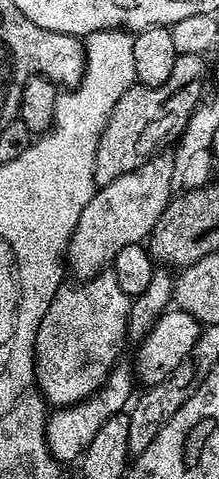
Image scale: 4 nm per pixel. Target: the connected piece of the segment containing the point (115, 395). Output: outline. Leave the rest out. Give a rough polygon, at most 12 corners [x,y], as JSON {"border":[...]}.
{"border":[[118,363],[88,401],[54,408],[45,428],[59,463],[76,462],[99,427],[126,412],[135,374]]}

